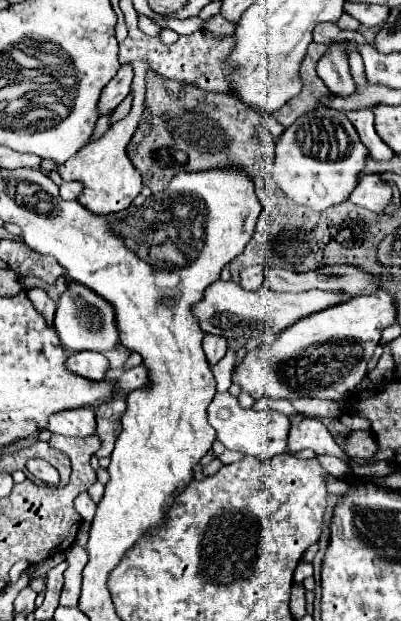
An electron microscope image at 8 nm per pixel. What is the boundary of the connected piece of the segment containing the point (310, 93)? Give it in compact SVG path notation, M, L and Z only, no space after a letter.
M312 43L308 47L308 53L306 53L306 57L302 61L302 69L300 69L302 81L304 81L304 87L302 87L300 95L298 97L292 97L282 109L278 109L274 113L274 117L284 127L290 127L290 123L296 121L300 115L312 111L318 105L318 101L330 93L328 87L324 85L324 81L316 75L316 63L318 63L318 59L326 51L328 51L328 47L326 45L318 45L318 43Z

